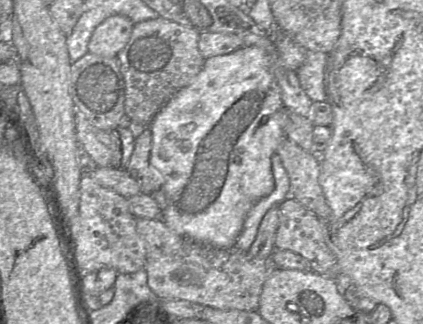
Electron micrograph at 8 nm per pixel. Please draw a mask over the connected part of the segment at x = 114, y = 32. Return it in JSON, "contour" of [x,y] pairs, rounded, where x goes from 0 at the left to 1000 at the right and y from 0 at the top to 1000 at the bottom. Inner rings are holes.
{"contour":[[[258,49],[220,96],[208,133],[208,160],[243,176],[277,176],[307,117],[314,74],[296,49]]]}

